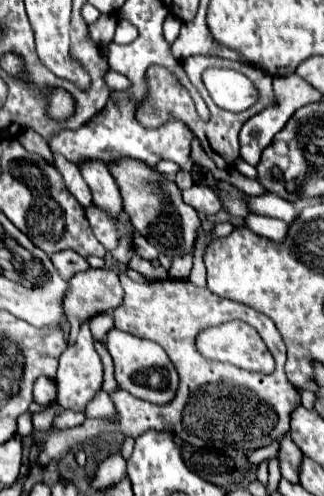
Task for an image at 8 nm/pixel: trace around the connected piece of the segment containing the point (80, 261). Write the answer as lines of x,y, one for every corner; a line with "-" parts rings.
71,249
53,253
53,255
51,255
51,261
53,261
55,269
59,271
59,275
61,275
65,281
69,281
69,279
71,279
75,273
79,273
79,271
89,269
89,263
87,263
79,253
75,253
75,251
71,251

